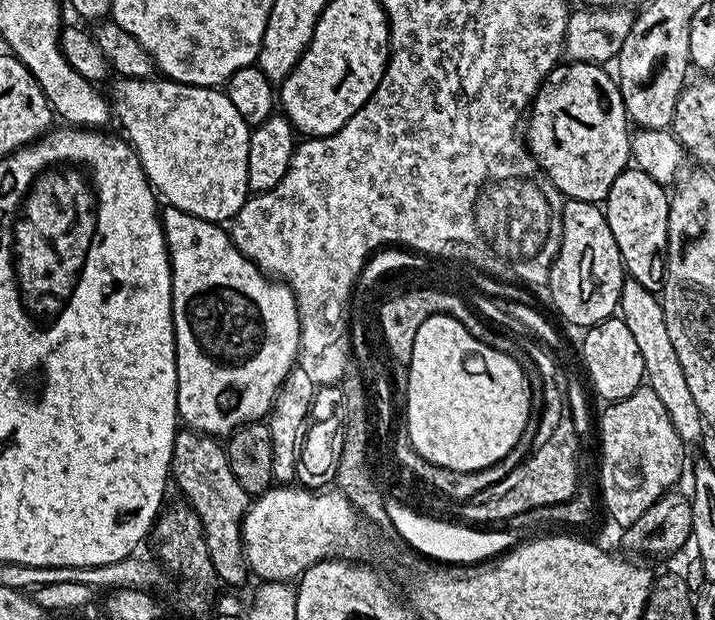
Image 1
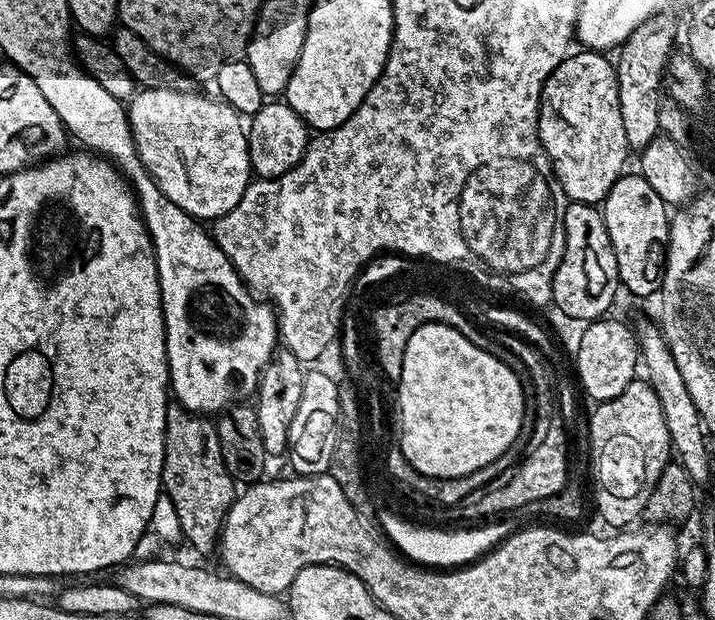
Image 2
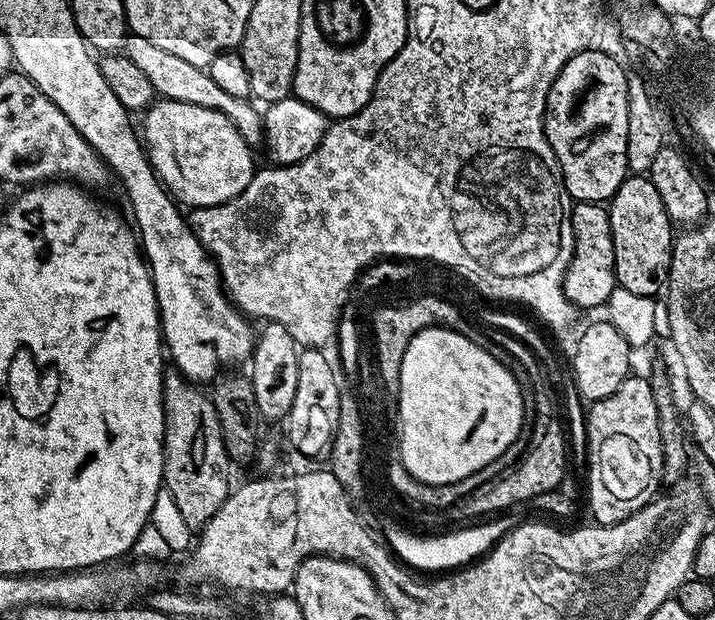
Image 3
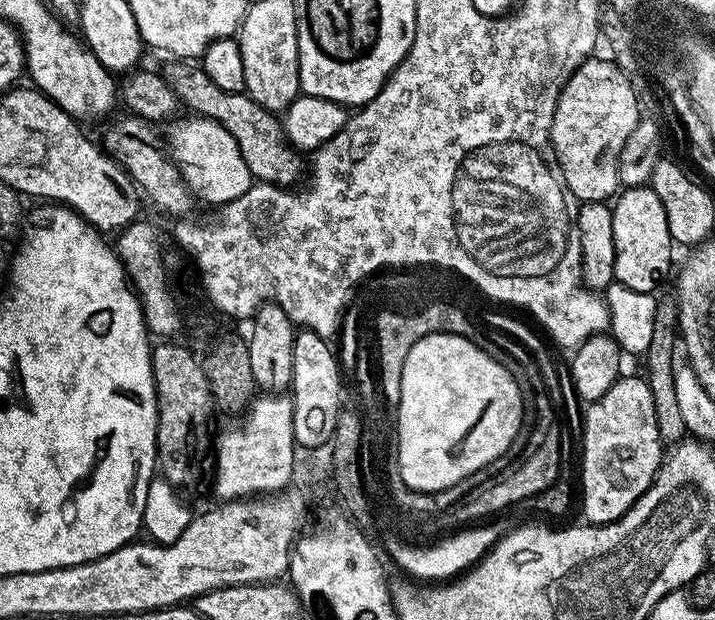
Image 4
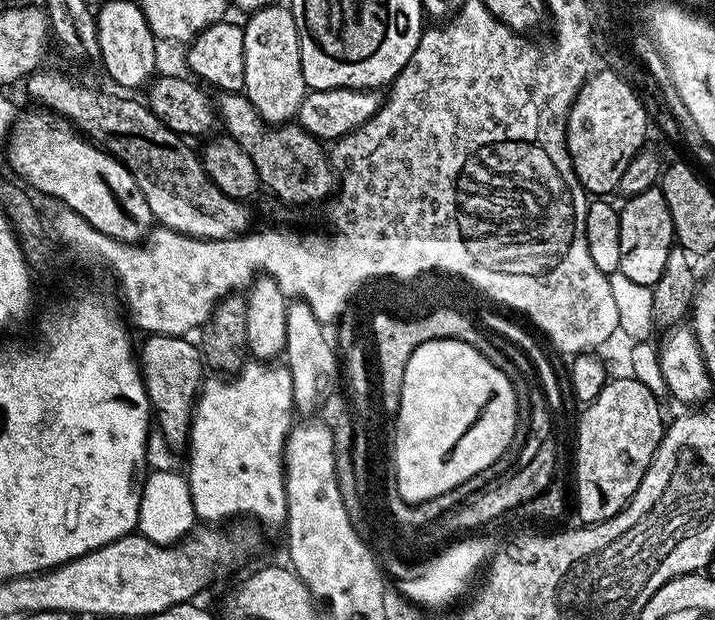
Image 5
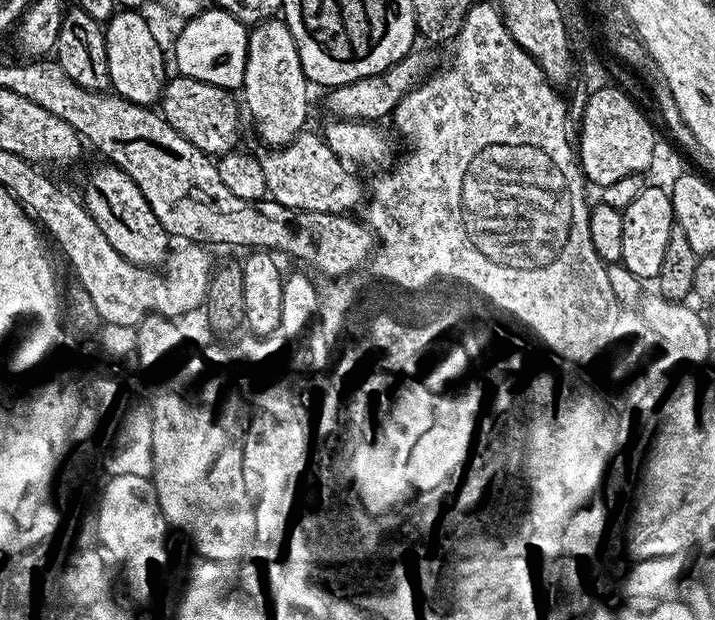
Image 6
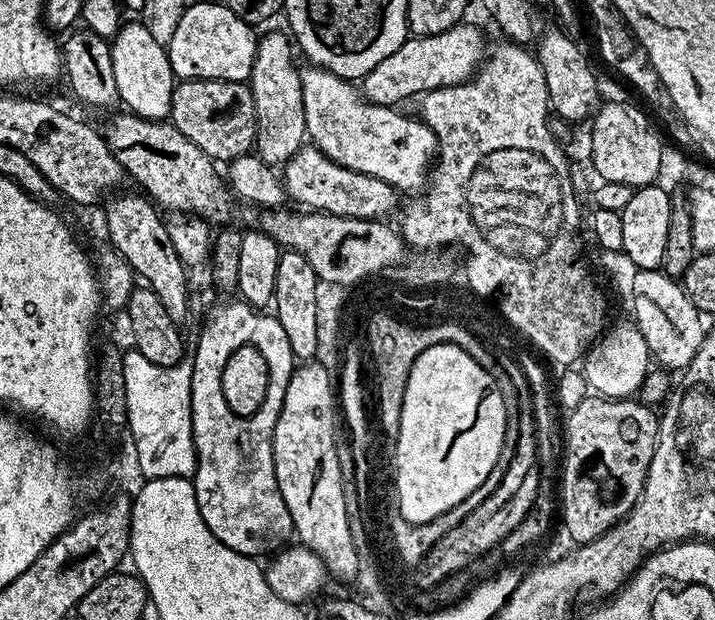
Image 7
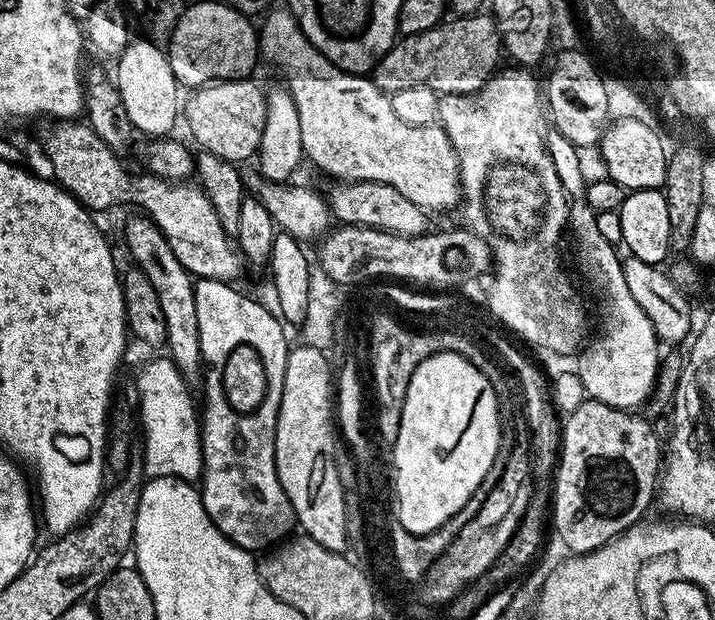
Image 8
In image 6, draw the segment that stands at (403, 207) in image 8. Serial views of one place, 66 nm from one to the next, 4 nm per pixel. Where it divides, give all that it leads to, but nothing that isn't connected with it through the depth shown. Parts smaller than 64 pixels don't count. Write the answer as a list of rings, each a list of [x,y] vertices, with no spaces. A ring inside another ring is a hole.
[[[305,130],[298,133],[289,144],[272,146],[268,152],[259,153],[258,159],[262,166],[262,175],[266,177],[267,195],[277,200],[282,206],[290,206],[294,210],[306,210],[307,212],[338,212],[341,214],[351,213],[351,208],[359,209],[366,196],[365,185],[360,185],[360,180],[351,172],[345,161],[330,150],[330,146],[324,141],[319,131]]]

